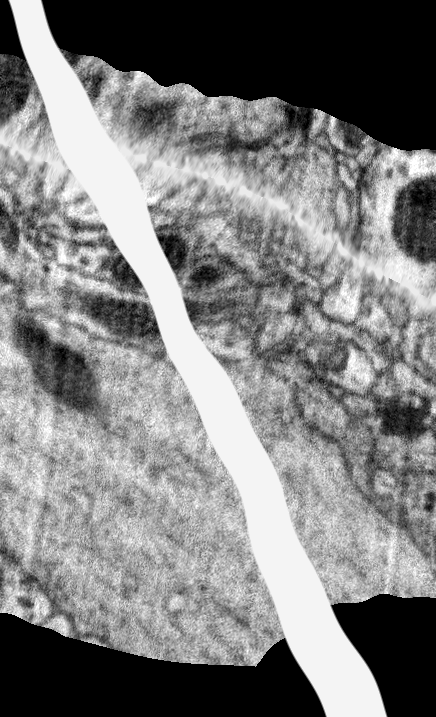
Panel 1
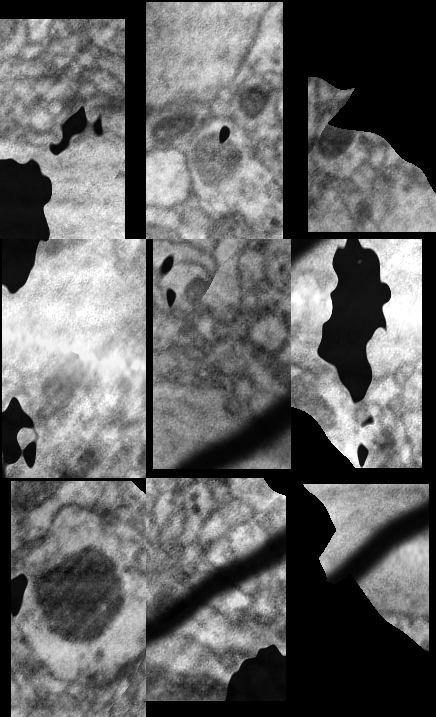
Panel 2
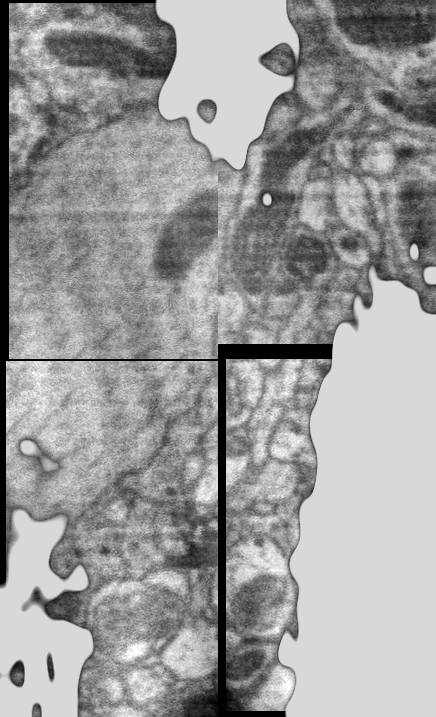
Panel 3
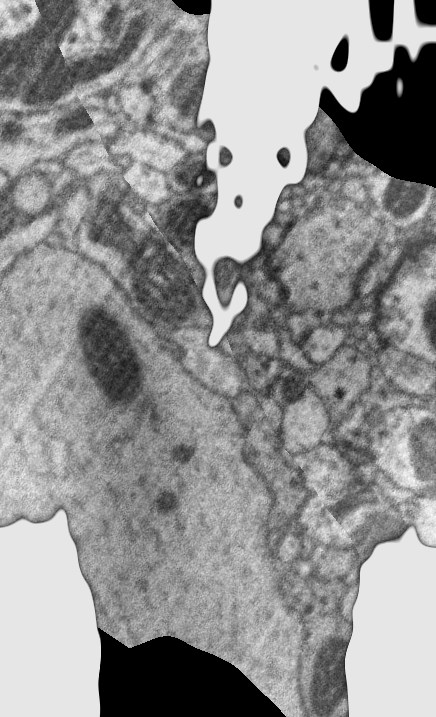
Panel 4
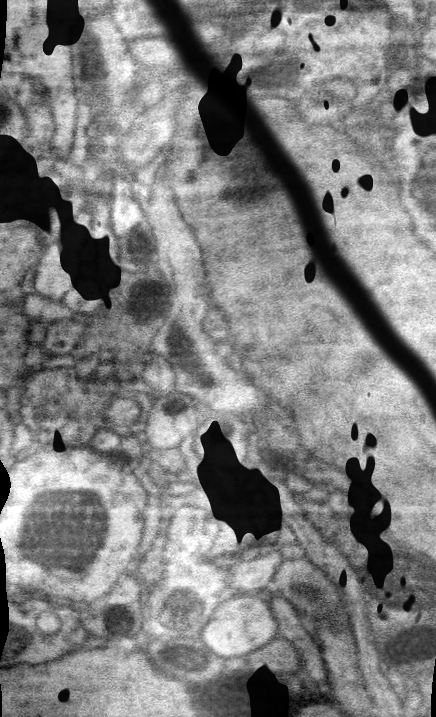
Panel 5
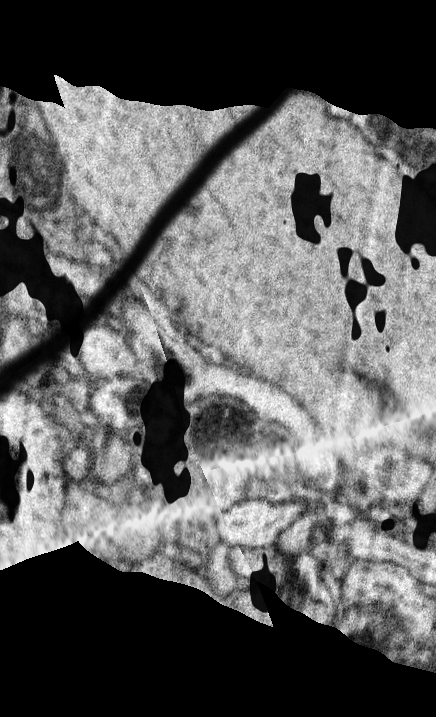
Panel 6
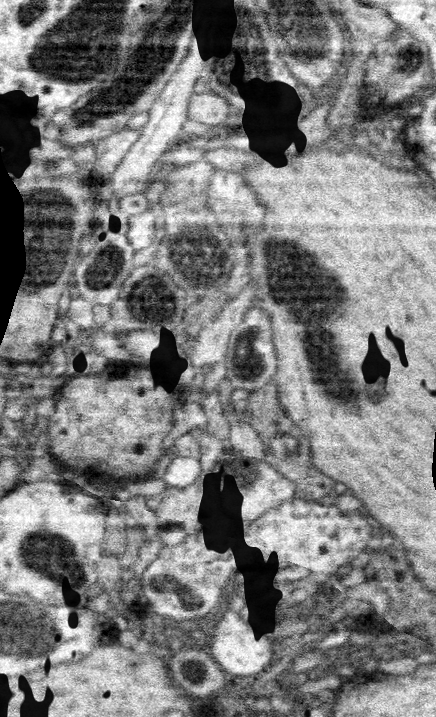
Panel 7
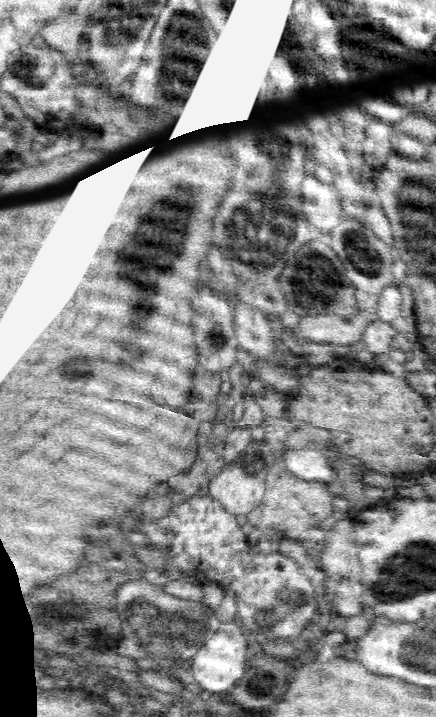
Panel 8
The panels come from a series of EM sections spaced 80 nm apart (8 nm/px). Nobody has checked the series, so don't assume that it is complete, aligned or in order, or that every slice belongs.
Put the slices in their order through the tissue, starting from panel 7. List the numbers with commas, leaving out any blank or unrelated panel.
7, 8, 4, 3, 1, 2, 5, 6

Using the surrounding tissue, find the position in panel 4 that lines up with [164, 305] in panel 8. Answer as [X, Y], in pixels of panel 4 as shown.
[168, 402]

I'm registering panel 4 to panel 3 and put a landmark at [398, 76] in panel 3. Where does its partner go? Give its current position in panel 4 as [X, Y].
[85, 40]

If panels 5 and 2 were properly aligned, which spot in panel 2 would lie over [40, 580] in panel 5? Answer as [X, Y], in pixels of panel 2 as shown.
[61, 547]

